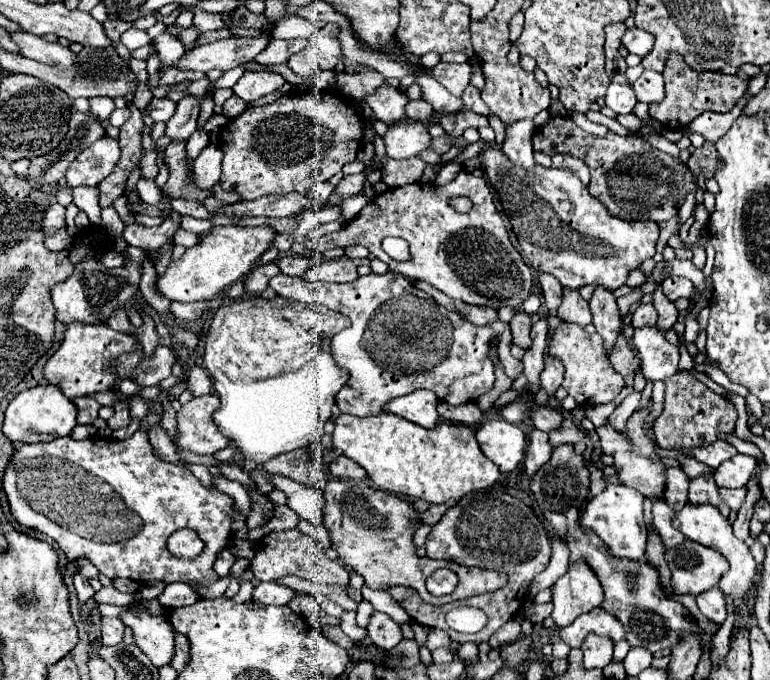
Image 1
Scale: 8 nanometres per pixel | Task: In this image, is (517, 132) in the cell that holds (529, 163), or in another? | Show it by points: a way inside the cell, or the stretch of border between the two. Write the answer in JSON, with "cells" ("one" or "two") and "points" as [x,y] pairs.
{"cells":"one","points":[[522,147]]}

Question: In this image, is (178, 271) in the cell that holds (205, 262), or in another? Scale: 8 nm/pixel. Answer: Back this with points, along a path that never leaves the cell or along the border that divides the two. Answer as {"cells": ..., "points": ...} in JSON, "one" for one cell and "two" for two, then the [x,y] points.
{"cells":"one","points":[[191,264]]}

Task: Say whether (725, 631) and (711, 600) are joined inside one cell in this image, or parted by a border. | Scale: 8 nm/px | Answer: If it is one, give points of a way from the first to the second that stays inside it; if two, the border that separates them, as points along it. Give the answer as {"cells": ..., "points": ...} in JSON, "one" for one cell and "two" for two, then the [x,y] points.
{"cells":"two","points":[[720,625],[722,625],[724,621],[727,621],[727,618],[729,617],[729,610],[727,610],[727,601],[725,600],[725,596]]}

